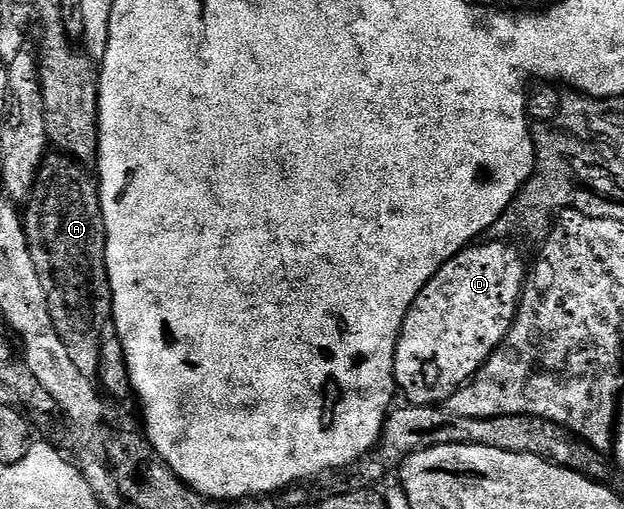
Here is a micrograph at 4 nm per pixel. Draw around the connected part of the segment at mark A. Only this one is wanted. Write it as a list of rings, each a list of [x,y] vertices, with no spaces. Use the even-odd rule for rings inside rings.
[[[53,151],[46,156],[41,163],[41,170],[37,173],[37,180],[33,182],[33,193],[30,195],[27,204],[23,209],[23,220],[25,222],[25,234],[27,235],[27,247],[31,255],[31,263],[35,263],[35,271],[39,275],[39,283],[43,283],[43,291],[47,295],[47,303],[51,311],[51,319],[59,339],[70,352],[70,357],[79,371],[89,378],[96,378],[99,359],[101,358],[101,336],[104,335],[107,326],[113,316],[113,292],[109,286],[109,276],[107,275],[107,263],[105,262],[105,224],[103,223],[103,211],[101,210],[101,190],[99,182],[92,172],[89,173],[82,162],[60,152]]]

